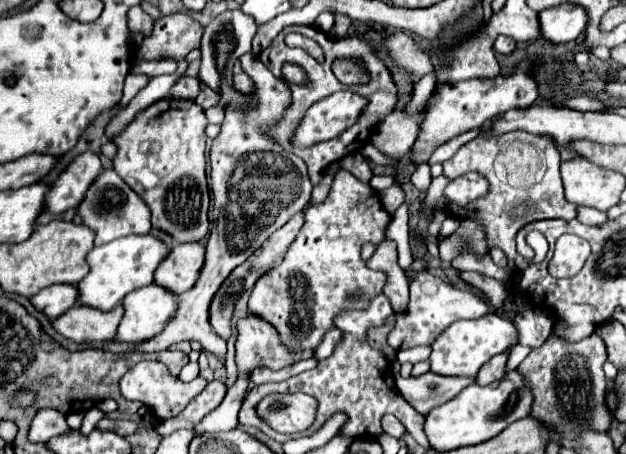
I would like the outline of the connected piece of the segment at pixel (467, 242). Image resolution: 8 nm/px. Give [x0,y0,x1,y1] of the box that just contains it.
[439,221,488,261]

